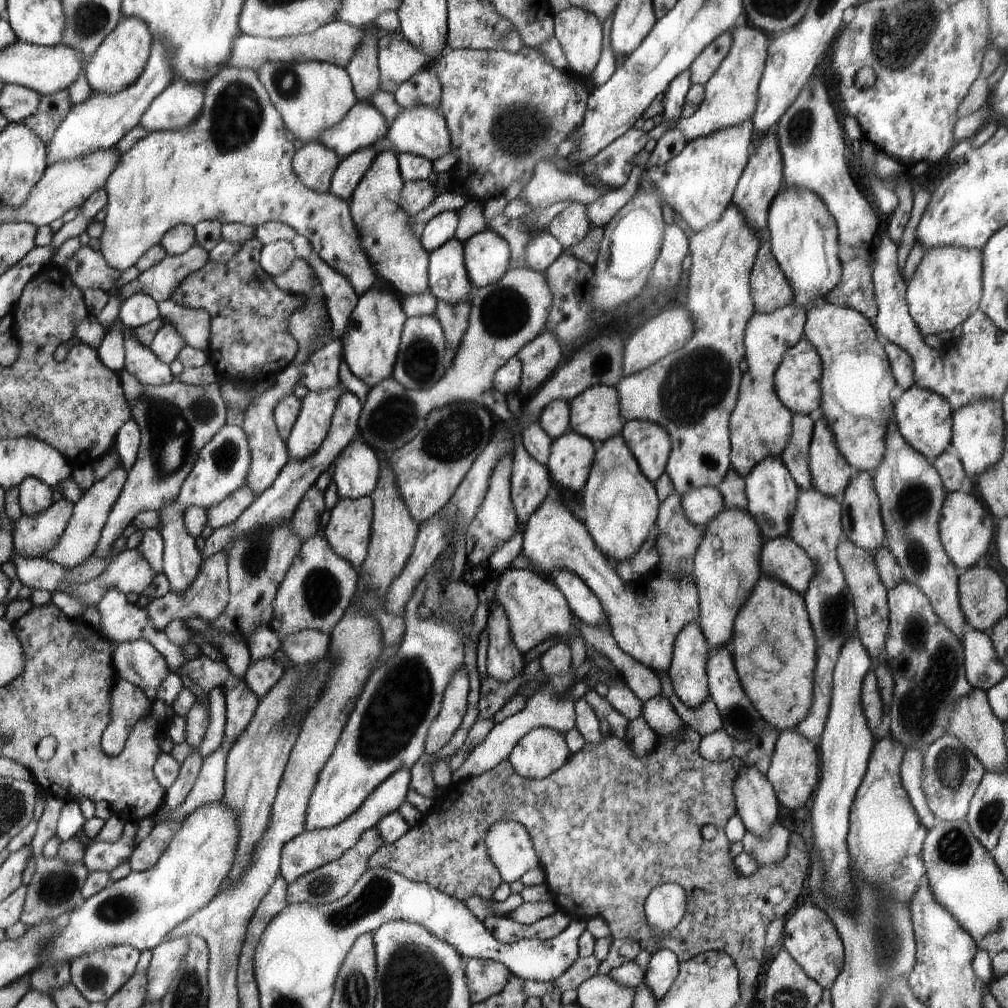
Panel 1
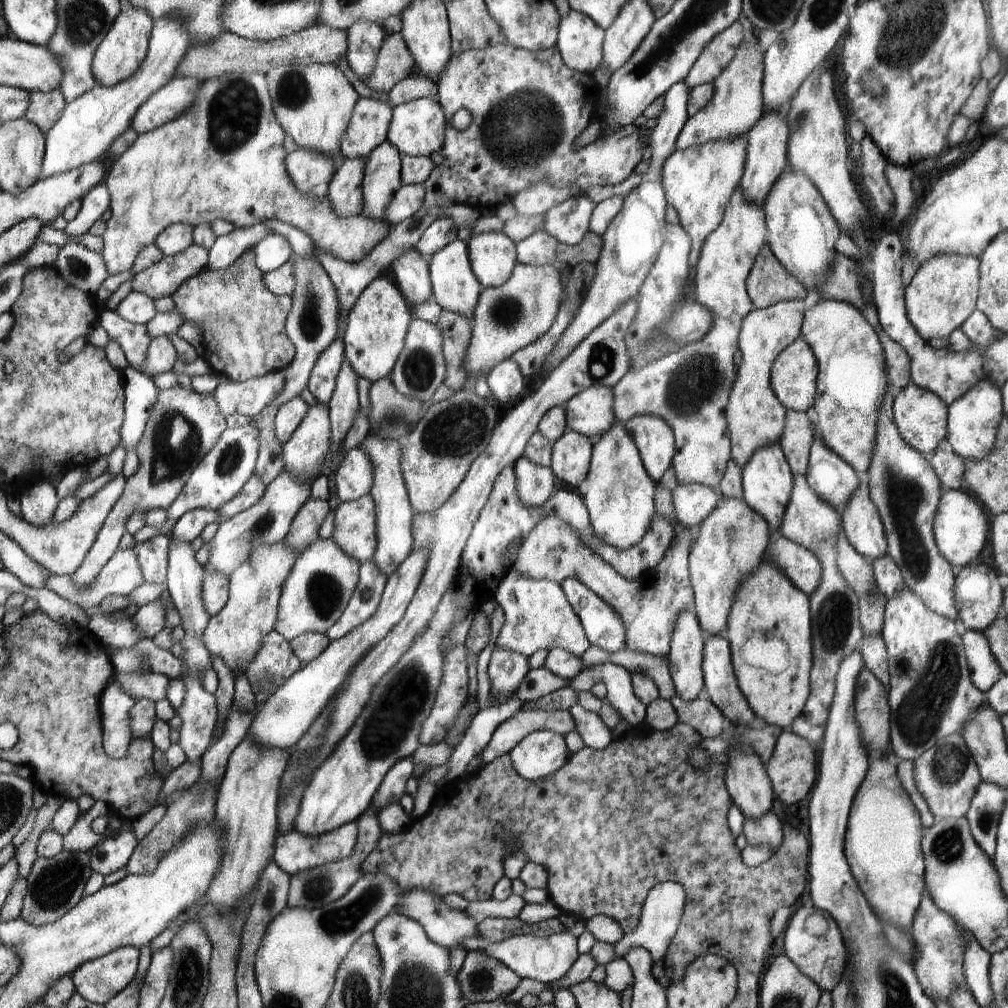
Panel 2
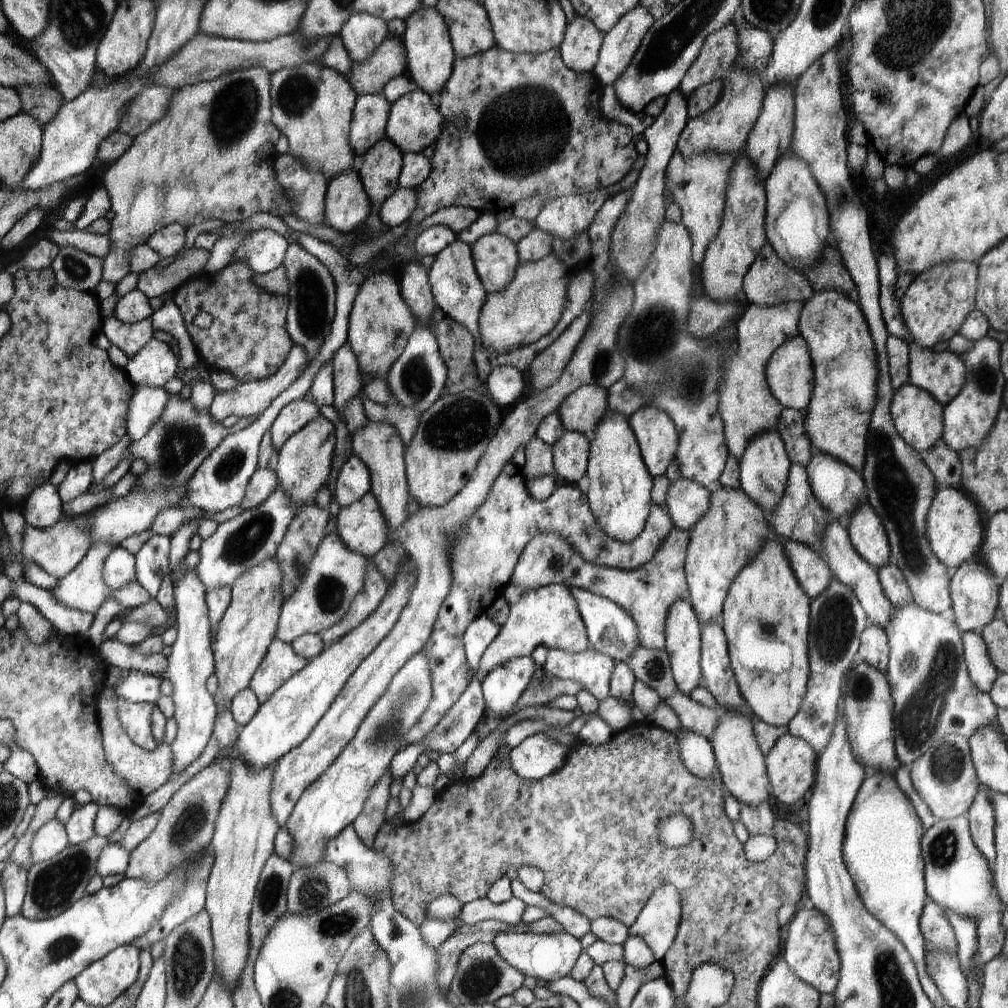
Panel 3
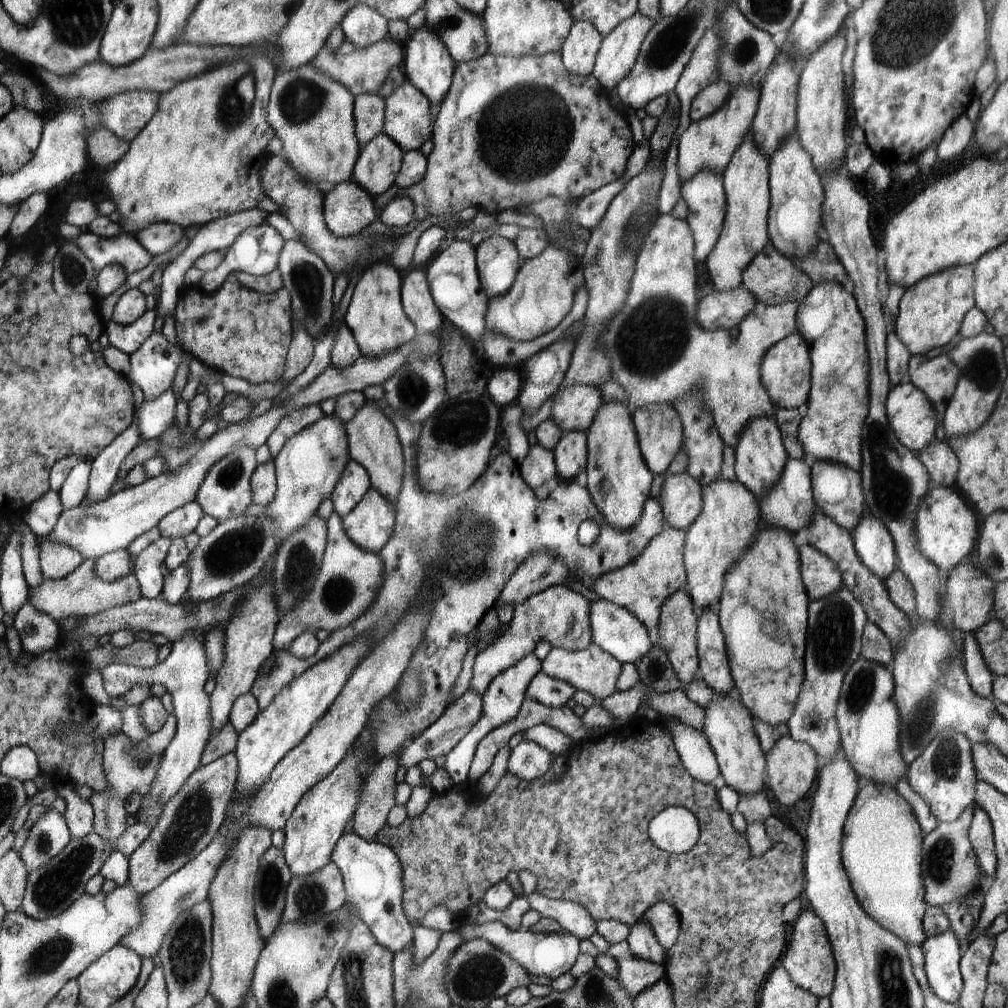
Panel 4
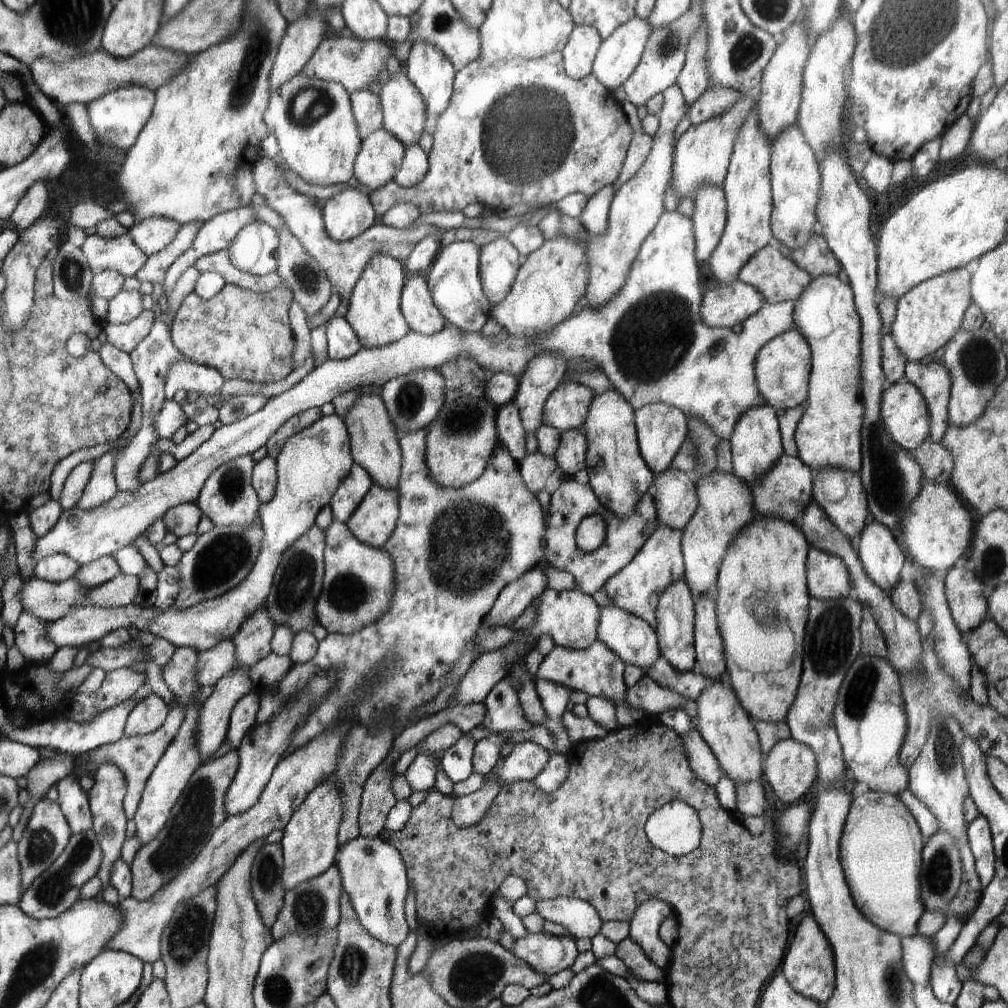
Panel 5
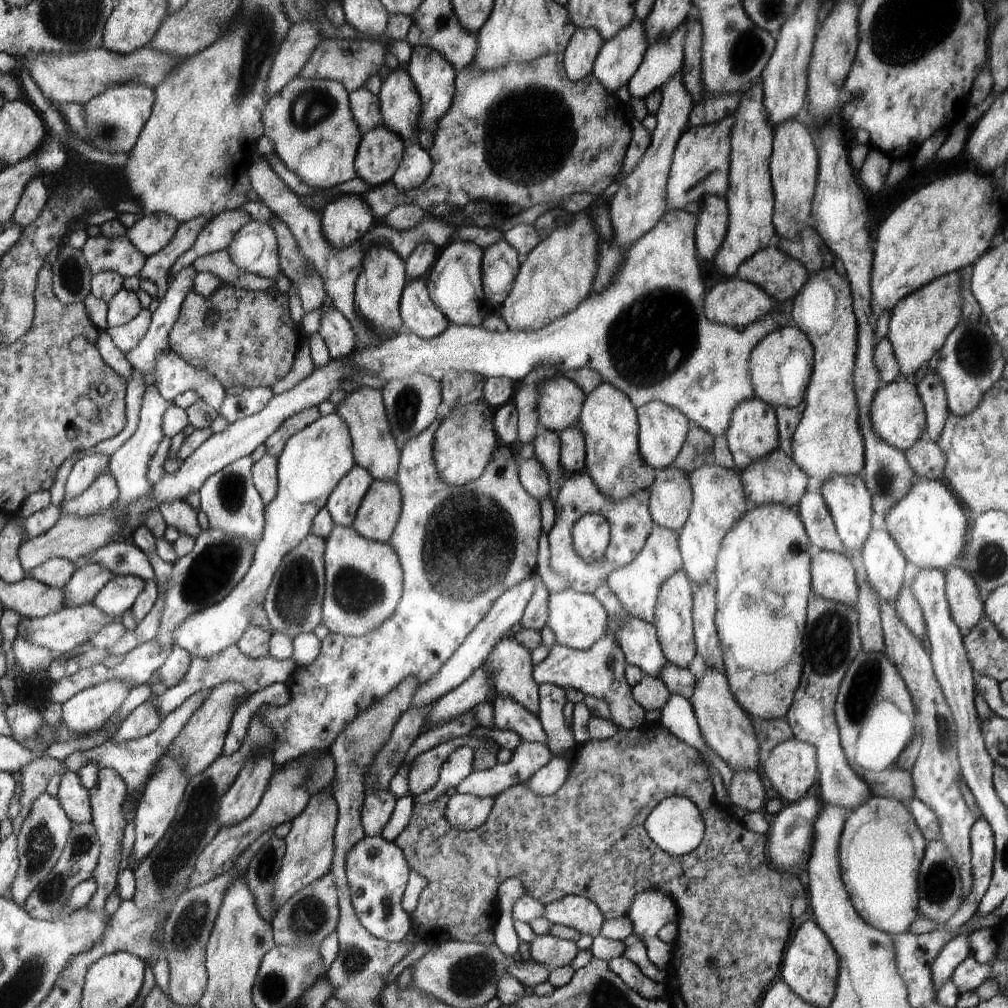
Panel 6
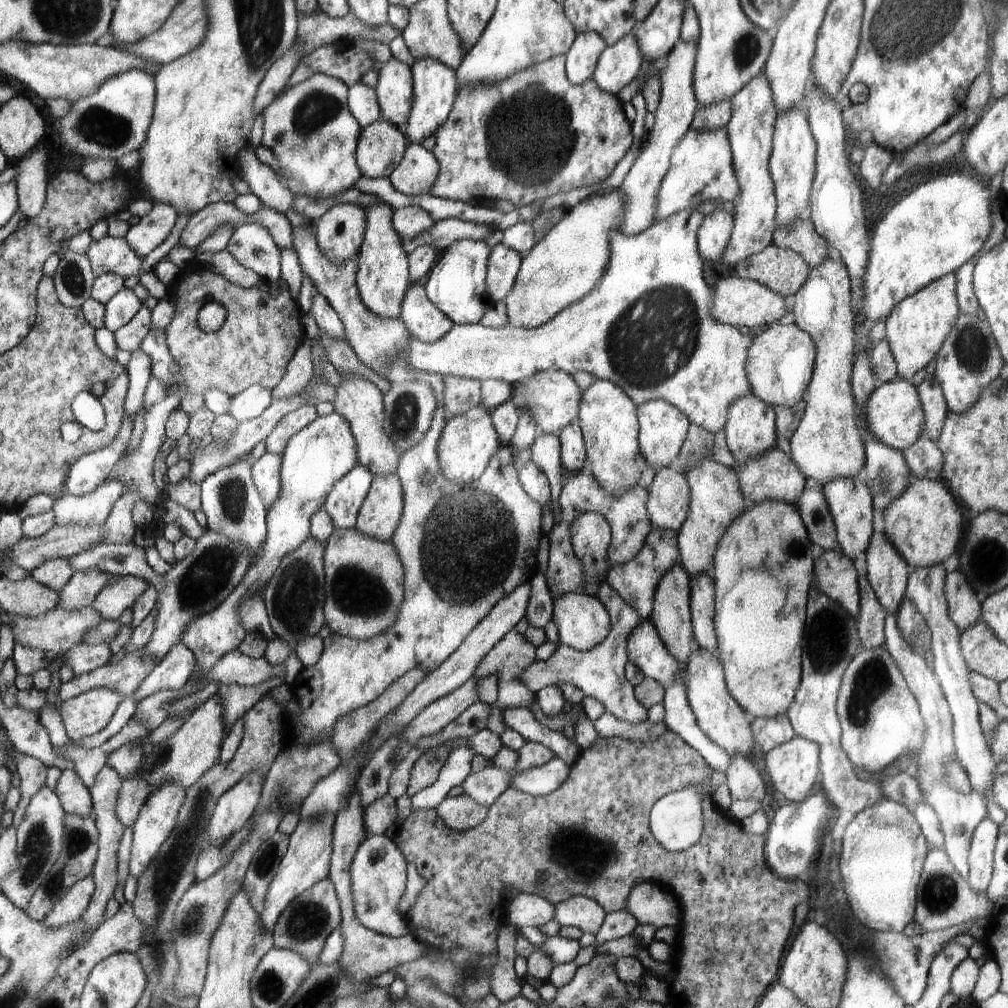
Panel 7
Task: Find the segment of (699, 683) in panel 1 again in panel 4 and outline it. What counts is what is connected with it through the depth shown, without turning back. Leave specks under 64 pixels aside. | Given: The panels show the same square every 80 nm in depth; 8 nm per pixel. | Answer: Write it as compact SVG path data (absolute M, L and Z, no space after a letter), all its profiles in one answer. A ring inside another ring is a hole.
M686 590L674 593L662 606L660 622L660 647L667 652L674 672L683 685L690 685L698 670L698 657L696 654L696 614L692 608L692 601Z

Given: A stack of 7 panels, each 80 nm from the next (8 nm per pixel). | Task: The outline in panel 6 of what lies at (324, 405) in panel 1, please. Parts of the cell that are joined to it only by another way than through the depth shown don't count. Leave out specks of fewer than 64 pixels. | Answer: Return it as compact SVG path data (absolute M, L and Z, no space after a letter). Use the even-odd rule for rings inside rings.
M338 413L320 416L312 425L293 434L286 441L277 458L277 493L264 507L264 532L256 544L256 556L253 558L252 568L228 596L193 612L173 634L174 644L187 650L192 658L205 658L206 660L214 658L231 644L236 645L244 631L249 628L253 613L264 606L265 598L268 596L281 562L292 549L295 549L309 536L312 532L314 518L328 504L329 497L332 496L333 490L337 488L342 478L348 476L355 466L356 459L353 457L353 439L349 425ZM94 603L83 605L66 606L60 613L51 614L48 617L39 619L22 618L20 625L24 625L29 632L29 637L40 646L51 648L57 656L68 654L72 648L77 645L90 641L97 635L100 635L106 627L113 623L122 623L128 611L122 611L117 615L111 615L110 612L100 610Z

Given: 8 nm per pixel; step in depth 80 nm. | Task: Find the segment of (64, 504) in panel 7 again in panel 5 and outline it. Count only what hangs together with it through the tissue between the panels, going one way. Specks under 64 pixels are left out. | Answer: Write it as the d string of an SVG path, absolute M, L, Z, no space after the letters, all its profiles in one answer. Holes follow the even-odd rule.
M118 443L95 461L91 477L76 507L84 510L96 508L108 502L118 492L113 468L117 451L121 446L124 444Z

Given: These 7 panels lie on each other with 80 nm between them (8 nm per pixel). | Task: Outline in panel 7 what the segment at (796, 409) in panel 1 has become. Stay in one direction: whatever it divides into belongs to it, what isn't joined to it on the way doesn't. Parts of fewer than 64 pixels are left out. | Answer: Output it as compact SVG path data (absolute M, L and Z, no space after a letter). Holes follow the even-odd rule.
M790 319L774 321L750 345L745 371L752 385L751 392L766 404L791 407L806 392L814 372L816 350L812 337Z

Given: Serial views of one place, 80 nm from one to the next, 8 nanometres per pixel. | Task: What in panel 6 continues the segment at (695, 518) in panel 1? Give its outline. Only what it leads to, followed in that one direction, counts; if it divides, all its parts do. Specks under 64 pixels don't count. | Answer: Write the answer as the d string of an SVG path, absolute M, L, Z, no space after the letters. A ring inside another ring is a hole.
M673 464L656 473L650 492L651 515L658 525L680 531L693 505L688 474Z

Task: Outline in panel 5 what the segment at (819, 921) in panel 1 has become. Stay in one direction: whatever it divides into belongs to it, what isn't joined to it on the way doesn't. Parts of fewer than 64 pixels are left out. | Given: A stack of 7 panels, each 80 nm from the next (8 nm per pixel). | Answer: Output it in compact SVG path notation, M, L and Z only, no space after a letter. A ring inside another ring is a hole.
M813 916L804 917L796 928L794 940L787 947L780 970L796 992L818 1004L826 1003L834 994L836 967L833 948Z

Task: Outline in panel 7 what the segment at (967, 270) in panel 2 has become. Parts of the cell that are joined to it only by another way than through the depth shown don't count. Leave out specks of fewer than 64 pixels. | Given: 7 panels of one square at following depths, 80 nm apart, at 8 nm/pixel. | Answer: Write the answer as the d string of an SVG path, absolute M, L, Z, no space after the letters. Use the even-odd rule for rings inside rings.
M948 274L922 288L920 292L912 294L910 298L902 300L889 312L885 326L886 339L897 366L898 378L912 382L914 374L934 360L960 312L954 288L956 276Z

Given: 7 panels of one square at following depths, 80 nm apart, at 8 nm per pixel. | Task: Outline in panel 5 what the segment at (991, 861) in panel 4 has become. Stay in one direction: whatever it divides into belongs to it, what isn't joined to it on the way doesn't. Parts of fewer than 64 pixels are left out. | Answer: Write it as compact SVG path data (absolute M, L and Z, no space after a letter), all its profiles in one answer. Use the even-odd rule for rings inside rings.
M979 814L972 822L969 822L967 835L979 881L985 888L993 879L996 862L992 831L986 817Z

